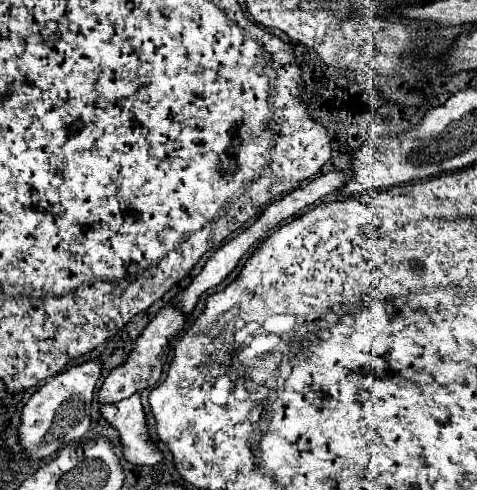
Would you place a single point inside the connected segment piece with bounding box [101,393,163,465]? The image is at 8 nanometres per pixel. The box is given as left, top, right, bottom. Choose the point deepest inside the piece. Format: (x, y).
(127, 416)

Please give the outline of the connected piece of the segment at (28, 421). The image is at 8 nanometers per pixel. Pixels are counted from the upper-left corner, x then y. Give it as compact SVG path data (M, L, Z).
M91 359L83 363L75 363L51 377L43 387L39 387L23 407L19 441L25 449L27 457L33 461L55 455L63 445L79 441L91 425L91 403L95 385L101 377L101 361Z

